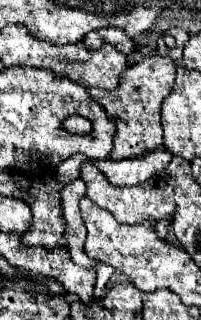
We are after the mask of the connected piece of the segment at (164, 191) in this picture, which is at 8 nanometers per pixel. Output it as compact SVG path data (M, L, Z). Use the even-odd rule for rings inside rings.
M83 164L81 168L81 178L87 184L87 196L99 206L109 210L117 222L121 224L139 224L145 220L163 220L163 218L173 218L175 214L175 202L173 202L173 188L169 184L165 184L163 178L149 178L143 186L131 186L131 188L115 188L111 186L105 176L93 166L93 164Z

